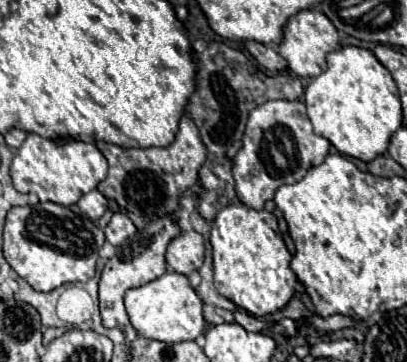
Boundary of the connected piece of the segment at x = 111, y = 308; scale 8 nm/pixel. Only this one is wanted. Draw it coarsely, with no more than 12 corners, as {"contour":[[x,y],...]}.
{"contour":[[152,218],[126,238],[100,276],[106,328],[137,337],[122,298],[166,272],[166,248],[182,228]]}

